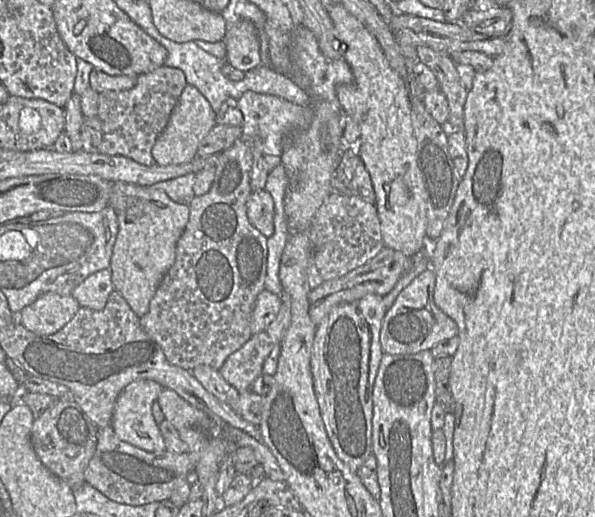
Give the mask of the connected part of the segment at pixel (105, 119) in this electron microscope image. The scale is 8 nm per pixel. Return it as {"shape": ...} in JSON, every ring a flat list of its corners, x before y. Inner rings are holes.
{"shape":[[165,64,138,77,135,86,125,91,106,91,99,95,98,114,103,139,99,152,125,156,145,166,153,165,152,148,166,128,179,97,187,86,182,70]]}

